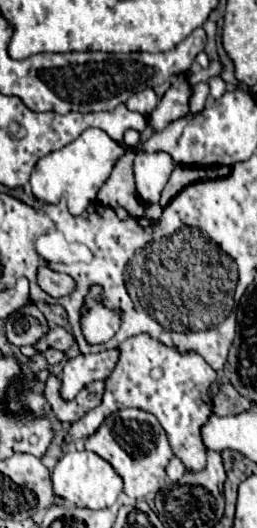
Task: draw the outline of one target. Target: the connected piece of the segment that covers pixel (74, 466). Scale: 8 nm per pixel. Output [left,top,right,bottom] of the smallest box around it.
[53,449,123,509]

